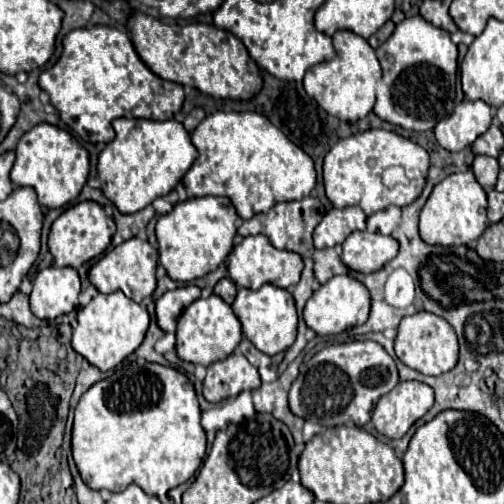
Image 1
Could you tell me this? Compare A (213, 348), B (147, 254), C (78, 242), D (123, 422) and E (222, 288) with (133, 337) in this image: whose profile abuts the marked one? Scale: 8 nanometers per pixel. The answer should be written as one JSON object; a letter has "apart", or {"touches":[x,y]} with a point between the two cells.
{"A":"apart","B":{"touches":[125,296]},"C":"apart","D":{"touches":[119,363]},"E":"apart"}

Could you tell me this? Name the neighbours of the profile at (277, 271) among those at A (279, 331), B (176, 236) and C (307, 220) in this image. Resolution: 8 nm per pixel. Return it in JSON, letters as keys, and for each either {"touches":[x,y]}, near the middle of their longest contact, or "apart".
{"A":{"touches":[264,284]},"B":{"touches":[229,253]},"C":{"touches":[273,245]}}

